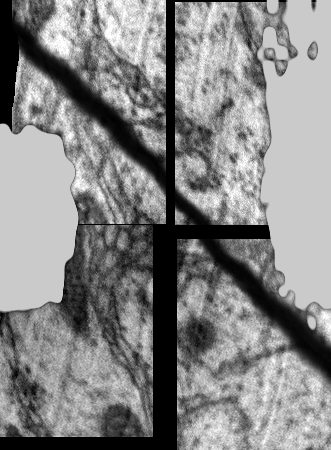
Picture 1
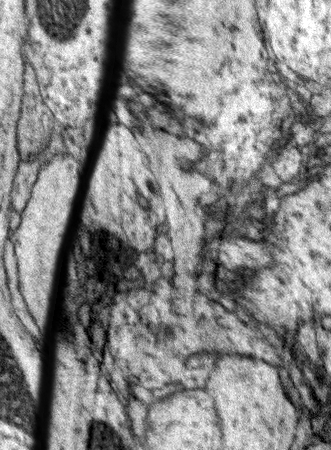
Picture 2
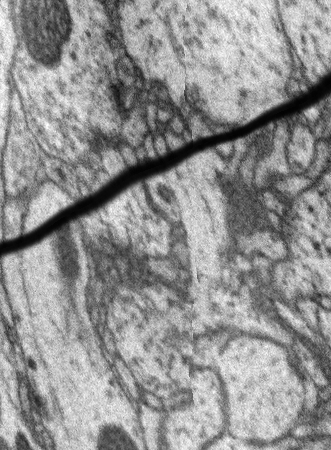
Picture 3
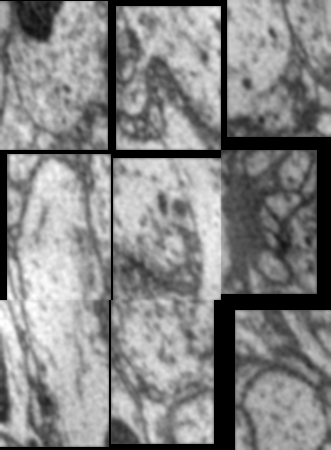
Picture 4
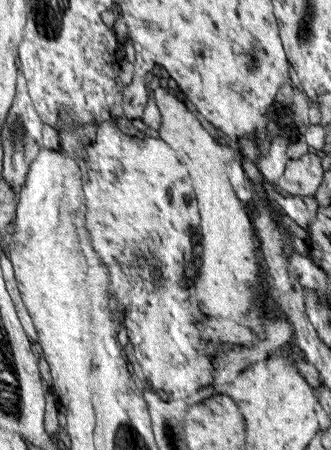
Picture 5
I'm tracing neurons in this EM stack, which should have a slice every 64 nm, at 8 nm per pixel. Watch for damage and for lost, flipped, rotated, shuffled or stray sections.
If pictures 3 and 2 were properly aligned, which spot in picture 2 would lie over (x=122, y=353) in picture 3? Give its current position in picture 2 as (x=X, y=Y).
(x=116, y=353)

